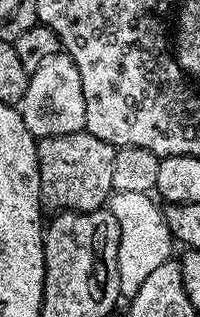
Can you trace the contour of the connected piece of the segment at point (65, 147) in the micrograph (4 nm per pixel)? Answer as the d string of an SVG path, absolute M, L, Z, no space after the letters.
M88 130L66 133L62 137L46 137L36 144L38 157L38 177L40 178L40 201L49 212L61 211L98 211L112 198L114 185L114 157L117 148L111 143L94 137Z

